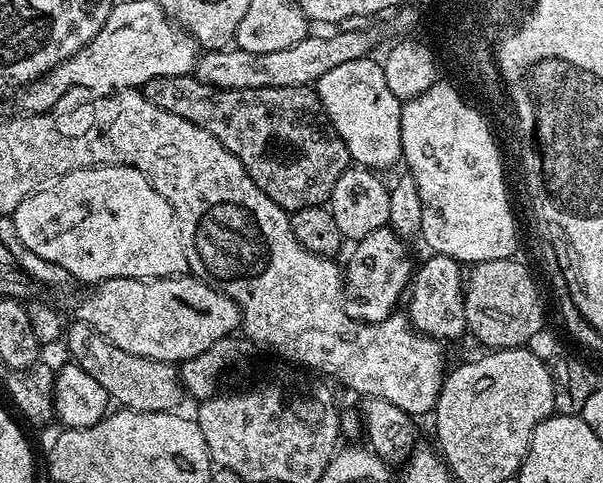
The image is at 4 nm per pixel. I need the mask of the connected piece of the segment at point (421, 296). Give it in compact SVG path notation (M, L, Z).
M431 254L430 259L415 270L408 288L410 326L423 336L439 341L458 339L467 330L465 321L465 293L463 290L464 271L452 257Z

